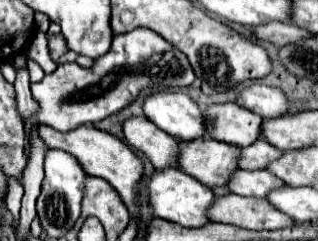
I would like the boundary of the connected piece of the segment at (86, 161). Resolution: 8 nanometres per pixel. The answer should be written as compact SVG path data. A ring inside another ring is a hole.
M38 126L38 136L44 140L44 144L48 148L60 148L72 156L78 158L80 166L84 168L84 172L88 176L98 176L98 178L104 178L106 182L110 182L116 192L122 196L124 204L128 206L130 214L136 214L138 208L136 208L136 184L138 180L142 178L142 162L140 158L116 136L108 134L108 132L102 132L94 126L78 126L74 130L68 130L68 132L58 132L58 130L52 130L52 126Z

